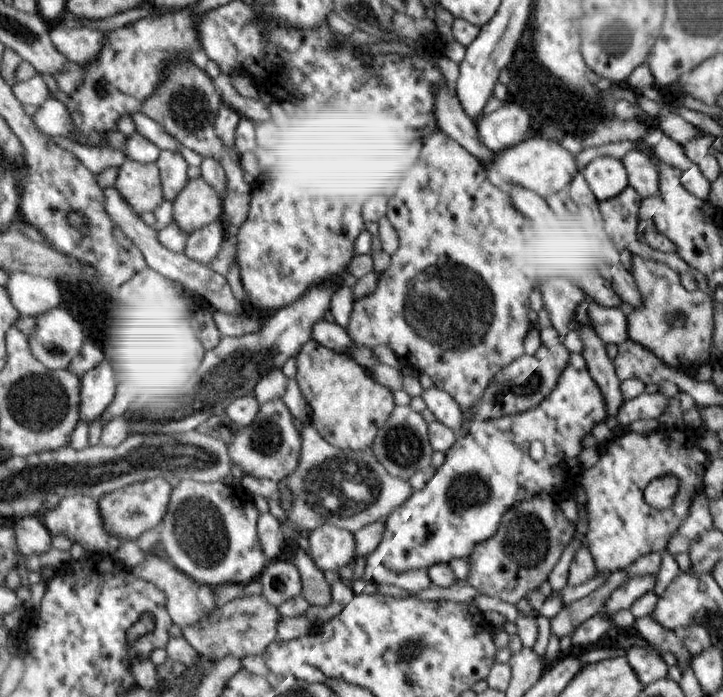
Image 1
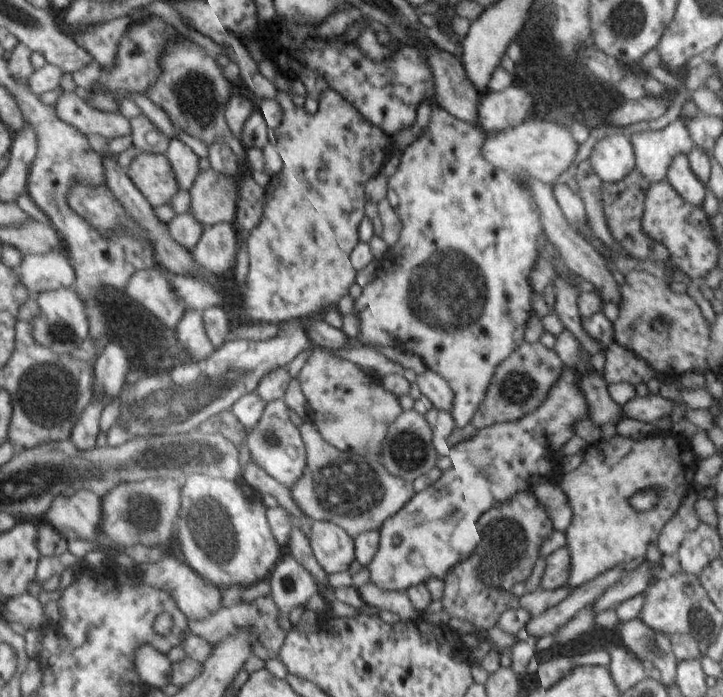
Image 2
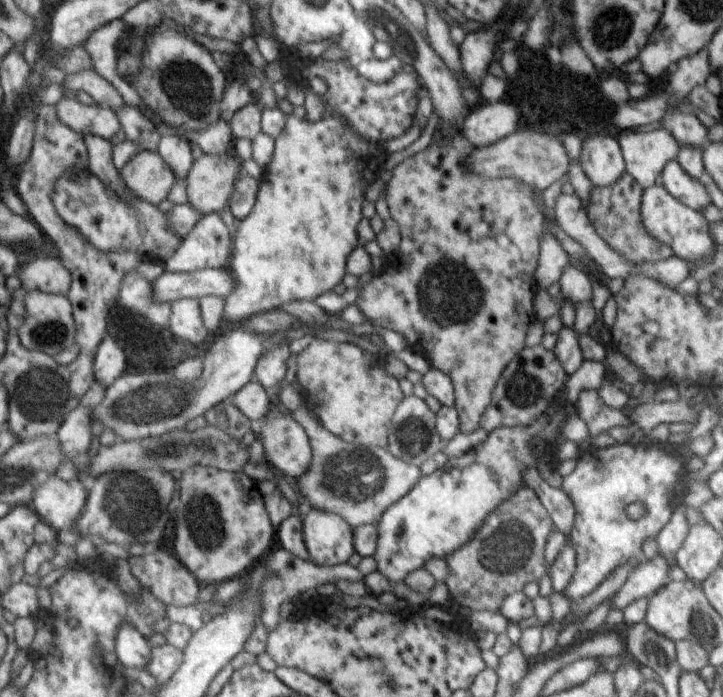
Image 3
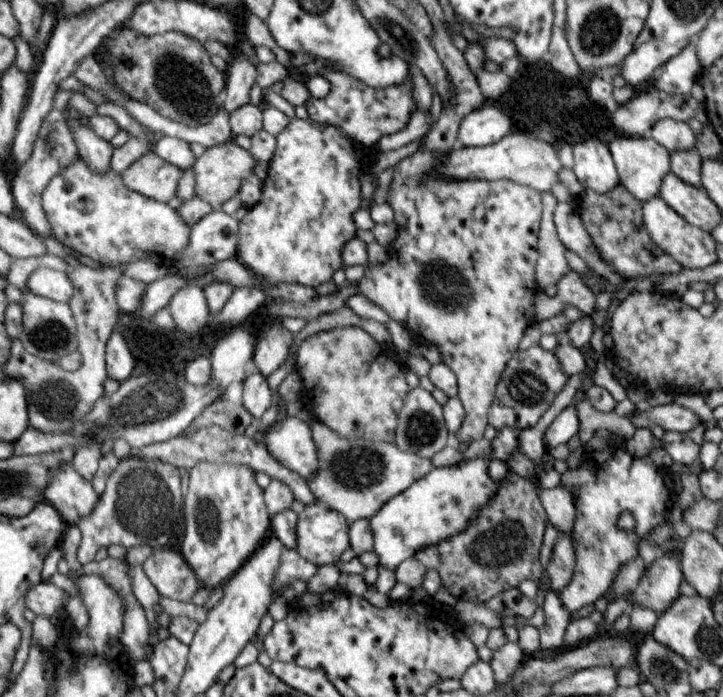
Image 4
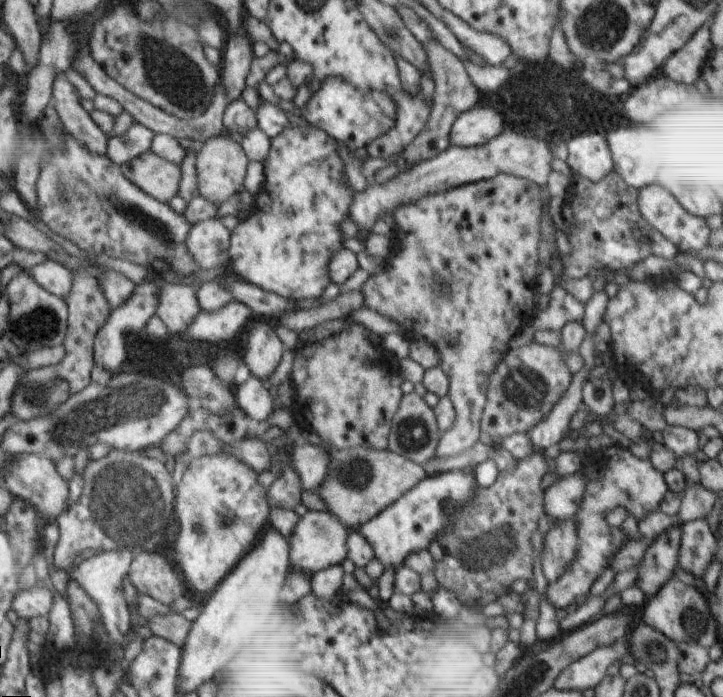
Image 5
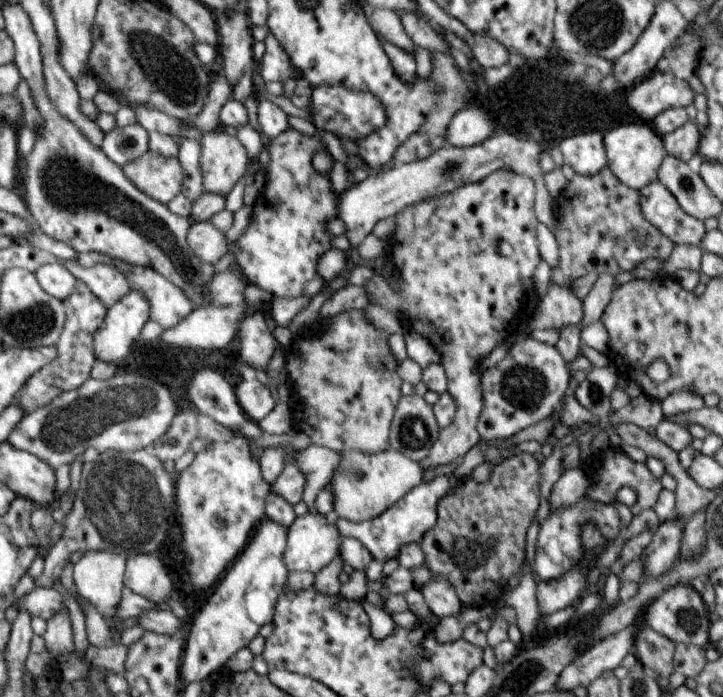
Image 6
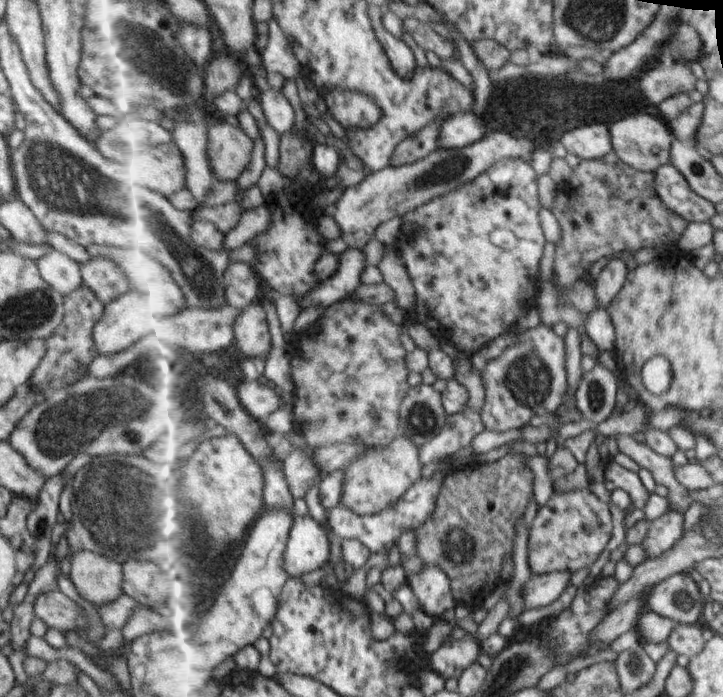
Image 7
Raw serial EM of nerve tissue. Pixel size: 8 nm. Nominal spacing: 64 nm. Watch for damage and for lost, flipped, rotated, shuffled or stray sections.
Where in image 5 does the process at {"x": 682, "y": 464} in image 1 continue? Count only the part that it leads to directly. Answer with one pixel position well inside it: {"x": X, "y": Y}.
{"x": 615, "y": 479}

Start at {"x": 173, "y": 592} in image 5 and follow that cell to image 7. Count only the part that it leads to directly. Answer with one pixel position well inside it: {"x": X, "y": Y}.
{"x": 144, "y": 581}

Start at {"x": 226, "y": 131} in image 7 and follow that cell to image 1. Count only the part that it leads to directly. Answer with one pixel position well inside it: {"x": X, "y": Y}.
{"x": 198, "y": 205}

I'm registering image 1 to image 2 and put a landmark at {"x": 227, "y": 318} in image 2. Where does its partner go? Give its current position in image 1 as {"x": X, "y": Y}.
{"x": 217, "y": 316}

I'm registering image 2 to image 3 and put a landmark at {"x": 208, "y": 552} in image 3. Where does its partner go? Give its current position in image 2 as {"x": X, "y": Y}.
{"x": 217, "y": 560}

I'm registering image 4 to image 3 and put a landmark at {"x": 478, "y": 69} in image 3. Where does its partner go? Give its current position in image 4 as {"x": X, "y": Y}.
{"x": 481, "y": 71}

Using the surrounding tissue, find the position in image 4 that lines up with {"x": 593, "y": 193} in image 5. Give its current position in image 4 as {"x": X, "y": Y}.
{"x": 594, "y": 203}

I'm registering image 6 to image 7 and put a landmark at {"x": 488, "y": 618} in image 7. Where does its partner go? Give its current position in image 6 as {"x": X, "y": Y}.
{"x": 493, "y": 621}

